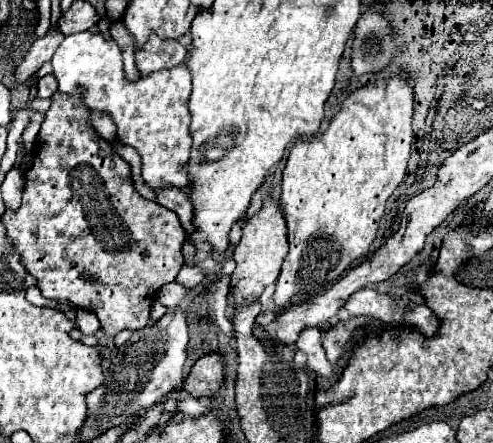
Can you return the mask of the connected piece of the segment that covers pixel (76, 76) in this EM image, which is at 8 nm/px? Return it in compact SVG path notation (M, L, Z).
M89 31L67 35L63 43L57 47L51 63L53 63L53 75L59 83L59 93L73 95L73 89L81 89L83 107L89 109L91 113L93 111L107 113L117 127L117 141L137 149L137 153L141 155L141 179L145 181L145 185L149 185L151 189L175 187L175 189L187 191L189 187L187 163L189 163L189 149L191 149L191 137L189 137L191 113L187 103L191 95L191 77L189 77L189 69L185 69L185 63L143 75L137 81L129 83L123 71L123 55L115 39L105 39L99 33L89 33Z

